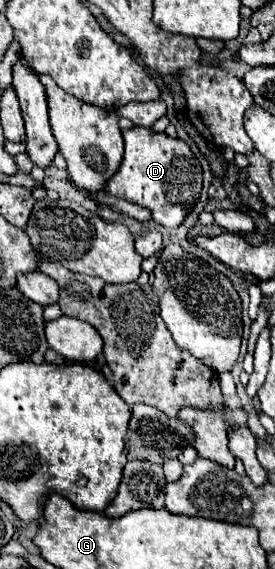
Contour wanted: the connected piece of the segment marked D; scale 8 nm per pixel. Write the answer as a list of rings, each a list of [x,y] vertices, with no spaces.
[[[133,126],[123,130],[123,140],[123,162],[119,172],[107,182],[105,192],[149,208],[153,220],[165,228],[179,226],[201,194],[203,176],[199,160],[181,138],[169,138],[167,134],[157,134],[151,128]]]

